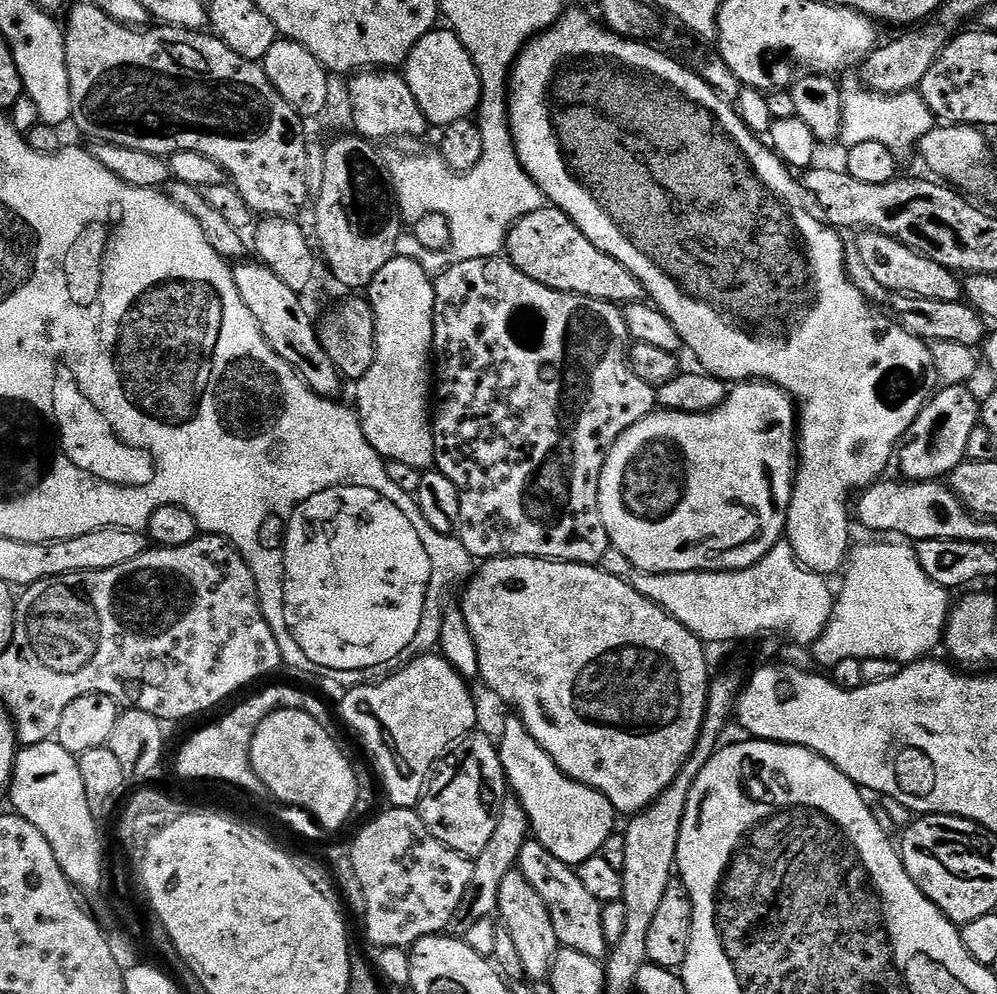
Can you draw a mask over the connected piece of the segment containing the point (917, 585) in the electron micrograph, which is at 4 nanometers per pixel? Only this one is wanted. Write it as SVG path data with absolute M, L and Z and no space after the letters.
M904 542L896 543L900 544L860 544L849 551L842 572L844 585L840 588L840 597L835 597L832 606L832 620L810 648L813 658L824 667L821 669L831 670L846 658L861 662L893 660L896 666L907 666L931 657L935 653L932 651L941 647L950 611L949 589L926 578L915 547Z

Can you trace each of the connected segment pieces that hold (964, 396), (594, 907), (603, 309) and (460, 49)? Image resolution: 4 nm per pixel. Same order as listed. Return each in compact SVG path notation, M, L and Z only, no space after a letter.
M944 386L941 392L931 397L924 409L914 418L910 430L905 434L903 443L898 448L898 461L900 460L900 472L905 481L917 484L929 482L940 482L951 477L952 471L968 460L967 442L970 439L972 430L979 423L980 405L979 399L975 398L968 386Z
M529 838L520 851L518 870L526 882L538 890L538 898L546 902L546 910L550 910L550 922L554 924L557 945L600 960L606 952L600 925L602 905L598 898L594 898L594 894L588 893L586 886L582 886L582 878L578 878L576 868L554 858L554 854L550 854L550 850L546 850L546 846L542 846L539 840Z
M503 255L458 262L434 283L434 411L431 413L434 468L458 486L458 498L462 502L458 538L462 546L466 546L469 554L480 562L495 560L497 556L533 556L567 564L599 565L610 550L600 513L600 475L608 451L623 432L634 426L634 422L642 422L642 418L652 415L657 407L656 389L635 376L628 362L630 337L623 311L605 300L550 290L542 286L542 282L534 282L534 278L522 274L522 270L514 267L512 261Z
M433 30L425 34L402 65L404 81L414 94L414 102L429 125L443 130L450 122L467 120L479 109L482 82L466 46L451 30Z

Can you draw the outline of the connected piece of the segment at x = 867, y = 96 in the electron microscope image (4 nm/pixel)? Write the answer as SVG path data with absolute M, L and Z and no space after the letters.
M845 87L842 92L844 109L839 138L841 145L853 148L858 146L858 142L882 142L882 146L893 150L915 149L920 139L934 127L932 111L926 106L919 91L883 96L877 92L856 88Z

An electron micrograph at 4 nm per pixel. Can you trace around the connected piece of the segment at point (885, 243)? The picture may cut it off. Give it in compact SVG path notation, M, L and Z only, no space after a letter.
M864 230L856 240L856 252L860 255L860 264L868 271L868 276L880 288L891 294L917 296L919 300L934 302L961 302L962 284L957 273L943 268L938 263L920 256L906 245L880 232Z

